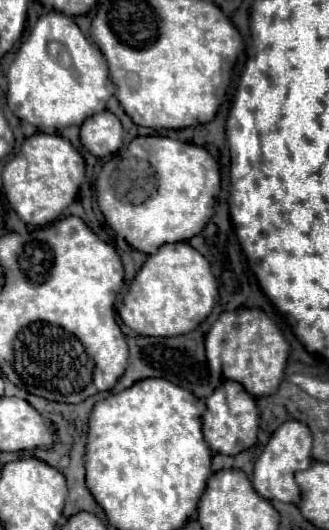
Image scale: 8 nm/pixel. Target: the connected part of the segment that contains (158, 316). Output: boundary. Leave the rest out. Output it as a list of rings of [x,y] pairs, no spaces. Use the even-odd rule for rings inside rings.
[[[171,243],[147,257],[123,297],[119,317],[137,335],[175,337],[193,331],[205,321],[215,305],[215,297],[217,281],[211,273],[209,261],[189,243]]]

